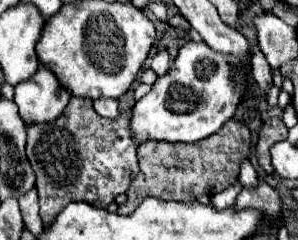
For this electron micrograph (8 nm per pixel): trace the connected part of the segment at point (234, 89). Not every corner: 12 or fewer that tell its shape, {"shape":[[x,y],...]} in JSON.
{"shape":[[184,42],[132,110],[136,144],[198,142],[234,116],[242,62]]}

